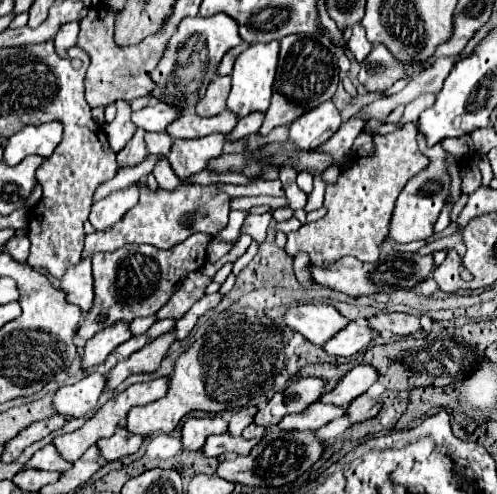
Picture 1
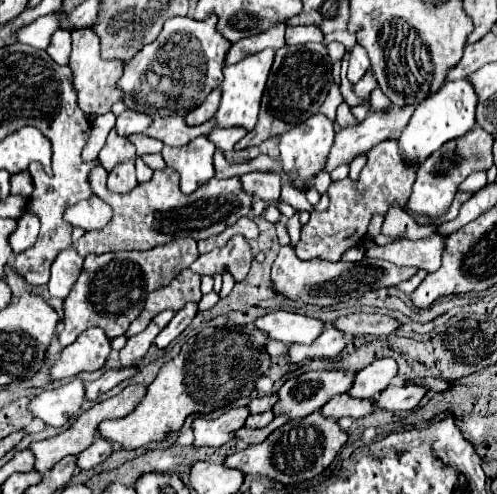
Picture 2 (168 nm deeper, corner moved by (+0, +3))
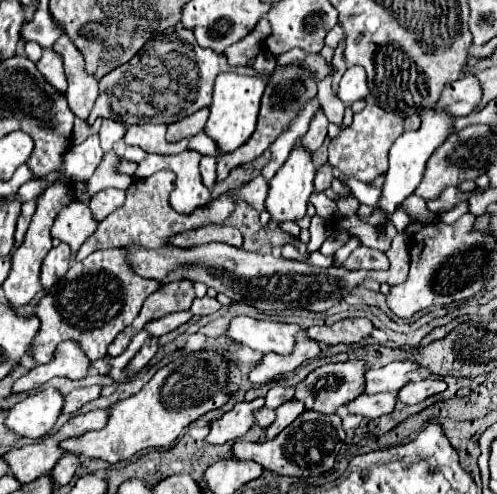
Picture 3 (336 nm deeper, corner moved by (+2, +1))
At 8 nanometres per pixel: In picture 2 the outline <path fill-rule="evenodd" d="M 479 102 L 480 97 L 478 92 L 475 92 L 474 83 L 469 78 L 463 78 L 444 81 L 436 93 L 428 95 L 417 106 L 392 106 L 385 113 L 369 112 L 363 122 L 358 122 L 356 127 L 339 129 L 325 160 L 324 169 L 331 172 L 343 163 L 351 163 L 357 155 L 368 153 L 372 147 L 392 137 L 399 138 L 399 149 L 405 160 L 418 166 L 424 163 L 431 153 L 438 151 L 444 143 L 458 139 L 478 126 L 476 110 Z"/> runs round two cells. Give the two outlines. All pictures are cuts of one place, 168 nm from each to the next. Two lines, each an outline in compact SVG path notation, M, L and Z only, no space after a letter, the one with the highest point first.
M469 78L456 81L444 81L442 87L428 95L424 101L417 104L411 120L404 126L399 138L399 149L408 163L420 165L425 159L438 151L444 143L458 139L478 126L476 110L480 97L475 92L474 83Z
M416 105L392 106L385 113L369 112L356 127L339 129L325 160L325 171L331 172L343 163L351 163L357 155L392 137L397 137L409 123Z

